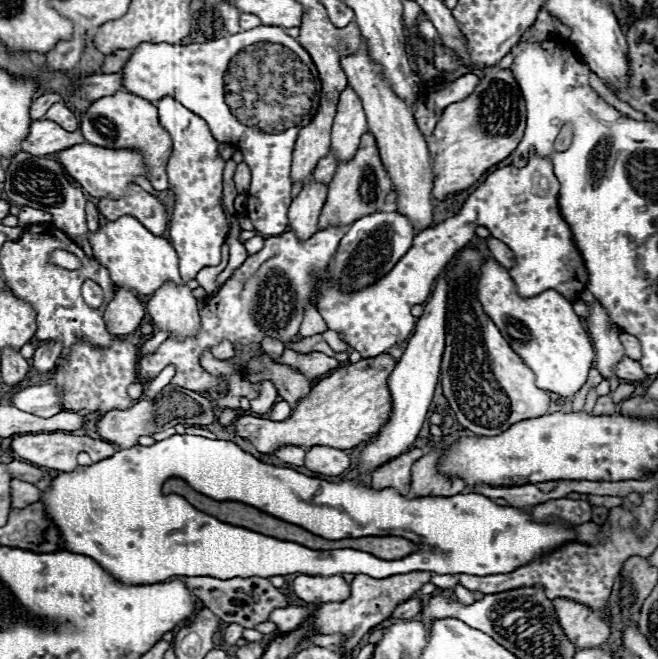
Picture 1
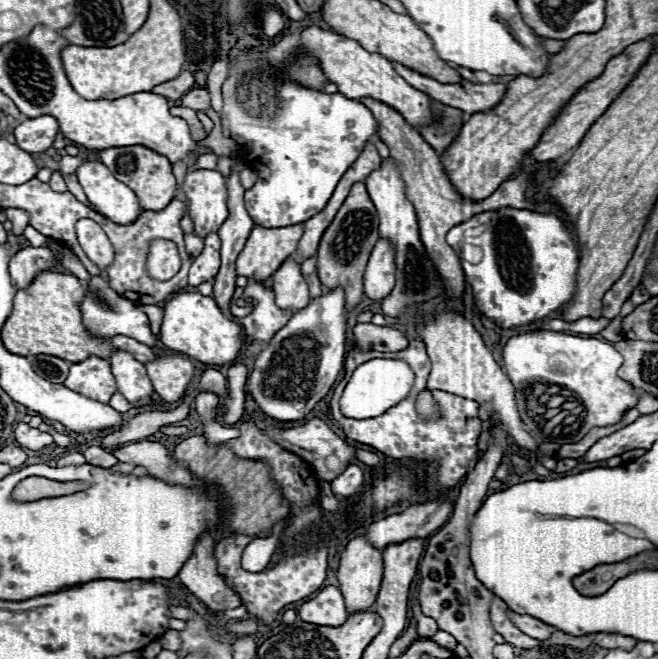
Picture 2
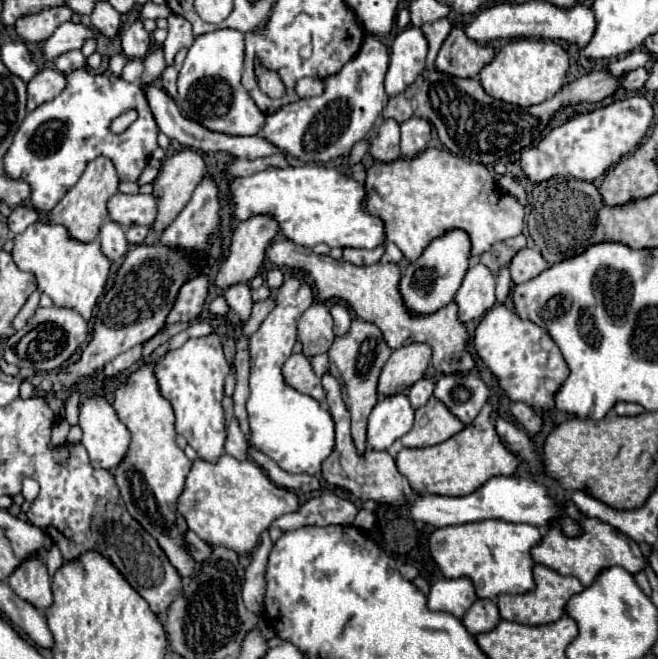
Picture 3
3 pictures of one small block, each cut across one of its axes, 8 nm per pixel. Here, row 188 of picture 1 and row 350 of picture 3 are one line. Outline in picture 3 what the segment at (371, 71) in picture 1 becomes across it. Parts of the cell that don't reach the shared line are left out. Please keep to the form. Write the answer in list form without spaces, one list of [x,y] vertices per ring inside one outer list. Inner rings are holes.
[[[408,344],[394,350],[380,374],[378,394],[394,396],[406,392],[406,388],[410,388],[416,380],[424,376],[430,356],[432,350],[428,348],[428,344]]]

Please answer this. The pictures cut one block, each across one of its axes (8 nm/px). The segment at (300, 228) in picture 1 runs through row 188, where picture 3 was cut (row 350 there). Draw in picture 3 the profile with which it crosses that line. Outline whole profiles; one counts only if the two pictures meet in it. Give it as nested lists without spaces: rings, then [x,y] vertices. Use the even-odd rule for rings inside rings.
[[[314,302],[298,320],[298,342],[302,344],[302,354],[312,358],[328,352],[334,332],[332,316],[324,302]]]

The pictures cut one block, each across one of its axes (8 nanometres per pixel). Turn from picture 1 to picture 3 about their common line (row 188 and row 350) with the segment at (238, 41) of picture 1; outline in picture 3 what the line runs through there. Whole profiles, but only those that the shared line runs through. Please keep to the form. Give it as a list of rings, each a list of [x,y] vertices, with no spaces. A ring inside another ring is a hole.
[[[288,278],[276,294],[276,308],[266,316],[260,328],[250,336],[250,398],[248,420],[250,440],[248,444],[262,454],[270,456],[284,472],[290,474],[320,474],[322,460],[334,450],[334,422],[328,410],[314,398],[300,394],[284,382],[282,366],[292,354],[296,344],[296,322],[308,306],[312,306],[314,294],[308,284],[298,278]]]

